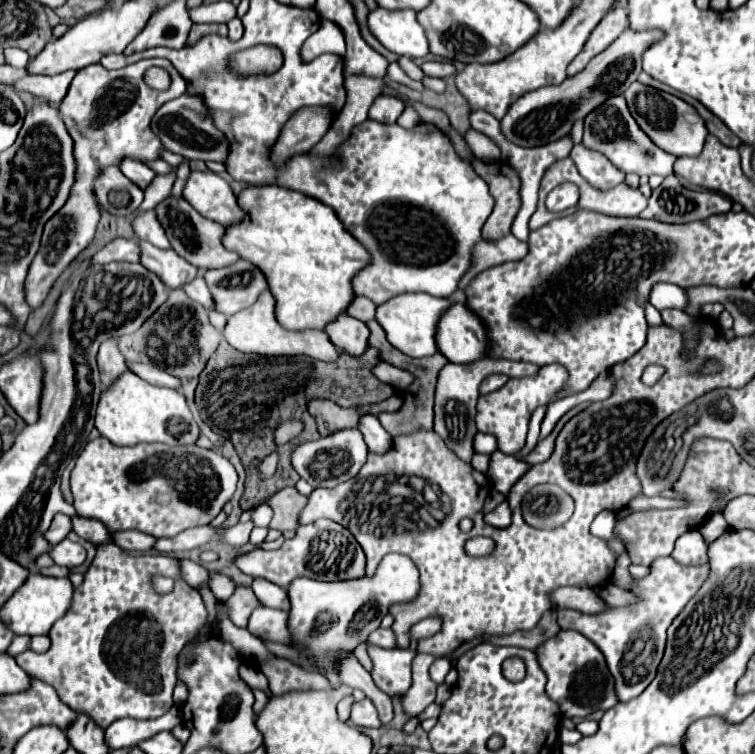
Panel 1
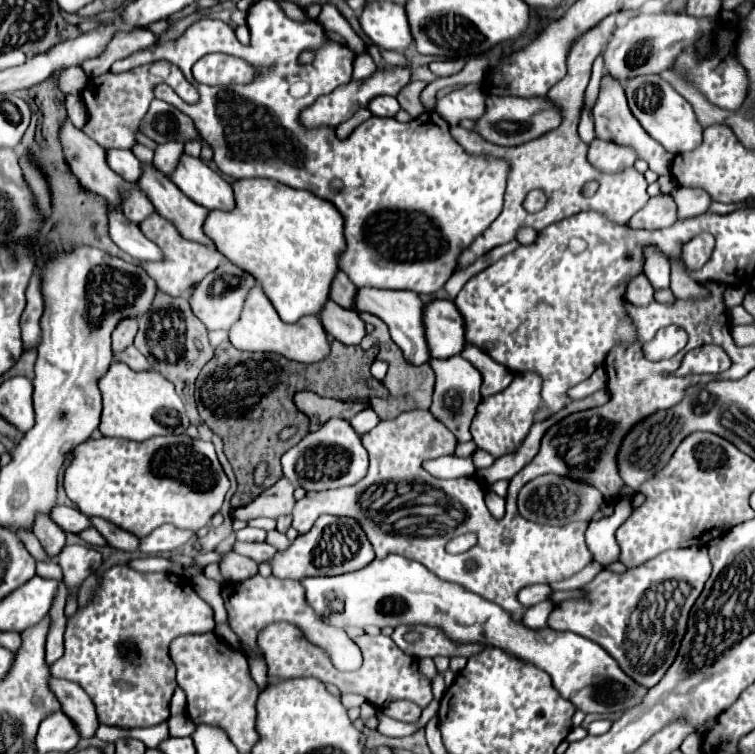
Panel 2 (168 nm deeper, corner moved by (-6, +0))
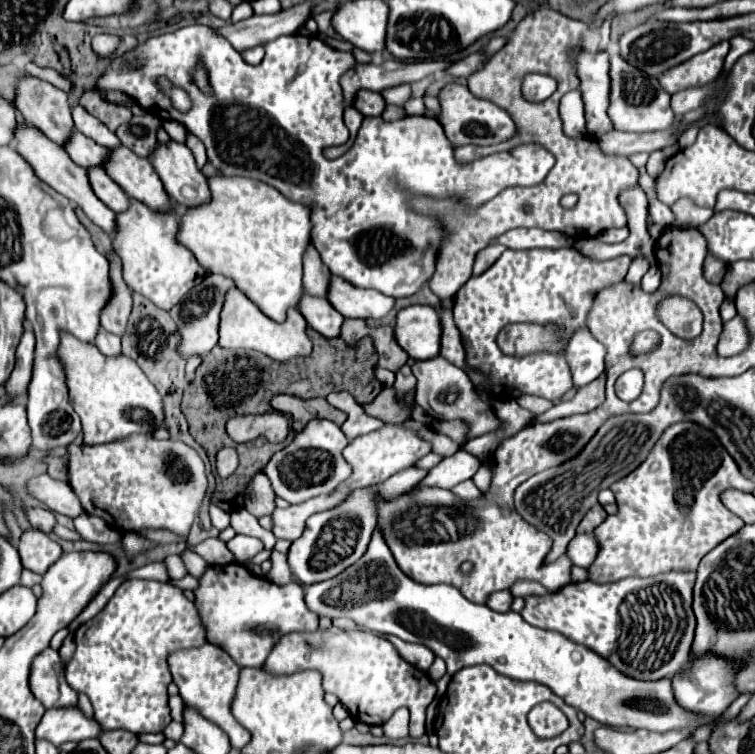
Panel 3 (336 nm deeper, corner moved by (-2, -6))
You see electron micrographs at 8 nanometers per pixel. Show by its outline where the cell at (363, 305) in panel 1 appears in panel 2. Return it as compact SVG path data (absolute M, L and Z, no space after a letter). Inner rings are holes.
M338 271L330 285L330 299L344 309L354 309L354 291L354 283L350 283L350 279L342 271Z

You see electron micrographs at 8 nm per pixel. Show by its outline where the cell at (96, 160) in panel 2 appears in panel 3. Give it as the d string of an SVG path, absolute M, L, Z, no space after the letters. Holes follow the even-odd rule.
M26 77L18 85L16 107L20 109L20 113L24 115L24 119L26 119L28 125L40 129L48 139L52 139L60 147L66 147L66 143L70 141L72 131L74 131L74 121L72 121L72 115L70 115L68 95L62 89L54 87L48 81L42 81L42 79L36 79L36 77Z

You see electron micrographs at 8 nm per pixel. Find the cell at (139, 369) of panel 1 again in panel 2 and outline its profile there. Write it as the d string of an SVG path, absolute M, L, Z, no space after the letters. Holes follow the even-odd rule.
M130 345L130 347L126 347L124 351L116 353L116 359L118 359L118 361L124 361L128 367L138 369L138 371L150 369L150 365L146 363L146 357L142 357L142 355L140 355L140 351L138 351L134 345Z

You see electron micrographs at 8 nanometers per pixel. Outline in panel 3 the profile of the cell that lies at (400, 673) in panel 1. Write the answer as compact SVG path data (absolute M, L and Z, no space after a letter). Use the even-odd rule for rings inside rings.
M318 629L316 633L288 633L272 647L268 659L262 667L270 675L292 675L304 669L320 669L322 687L334 693L340 703L354 715L354 721L366 725L382 725L400 707L410 709L410 737L424 735L426 707L436 695L436 685L430 681L428 673L410 667L392 643L384 637L368 631L342 631L342 629Z

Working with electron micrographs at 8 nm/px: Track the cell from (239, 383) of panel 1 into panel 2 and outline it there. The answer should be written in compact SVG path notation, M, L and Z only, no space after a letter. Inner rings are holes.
M332 339L326 359L304 365L298 361L288 361L276 353L240 351L232 347L230 341L222 341L216 347L214 357L204 365L196 379L196 405L204 423L224 441L224 453L238 481L238 489L230 499L234 509L248 505L262 493L262 489L284 477L280 455L308 433L308 417L294 409L292 403L292 395L296 391L308 389L340 401L350 397L372 399L388 395L386 387L370 375L370 363L374 361L376 353L376 345L362 351L356 345L344 345ZM286 427L296 427L296 439L280 439L280 431ZM260 463L268 465L268 477L262 485L256 485L254 471Z

